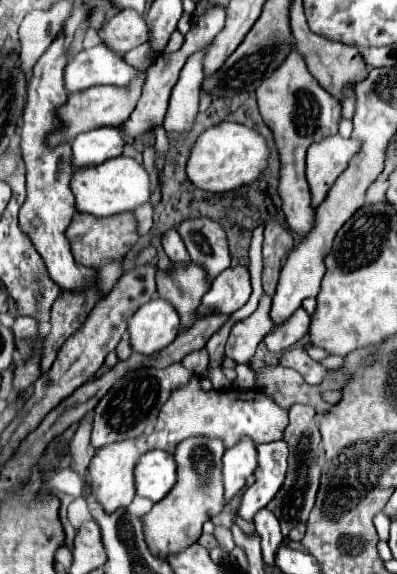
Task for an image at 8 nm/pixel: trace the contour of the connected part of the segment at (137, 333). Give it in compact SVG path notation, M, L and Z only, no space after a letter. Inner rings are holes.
M161 297L151 299L131 317L127 331L131 337L133 351L145 355L161 351L177 337L179 325L179 313L169 301Z

